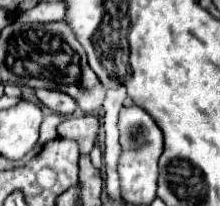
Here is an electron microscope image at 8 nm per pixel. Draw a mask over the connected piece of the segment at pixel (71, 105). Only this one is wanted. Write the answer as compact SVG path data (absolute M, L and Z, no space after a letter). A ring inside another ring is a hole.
M37 90L37 98L41 100L43 106L63 116L73 114L77 110L77 102L69 94L63 94L57 90Z

